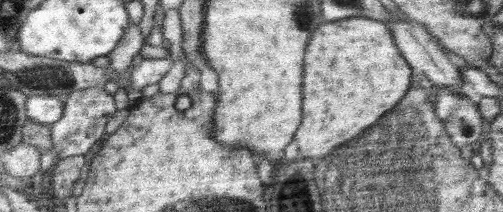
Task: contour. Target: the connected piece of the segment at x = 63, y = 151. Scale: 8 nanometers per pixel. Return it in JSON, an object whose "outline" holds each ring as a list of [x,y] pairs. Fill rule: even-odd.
{"outline":[[[103,86],[73,90],[64,98],[62,118],[52,123],[52,152],[57,160],[86,155],[92,146],[105,134],[105,127],[116,111],[115,99]]]}

